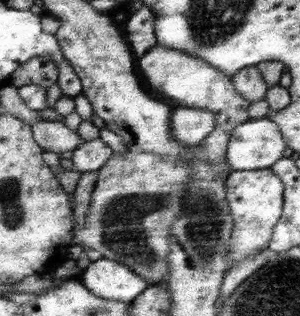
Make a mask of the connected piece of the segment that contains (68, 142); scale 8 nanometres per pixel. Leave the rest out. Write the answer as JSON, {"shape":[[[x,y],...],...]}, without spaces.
{"shape":[[[38,121],[33,127],[35,141],[43,147],[46,152],[62,155],[68,151],[74,151],[82,143],[81,136],[77,131],[68,129],[60,121]]]}

